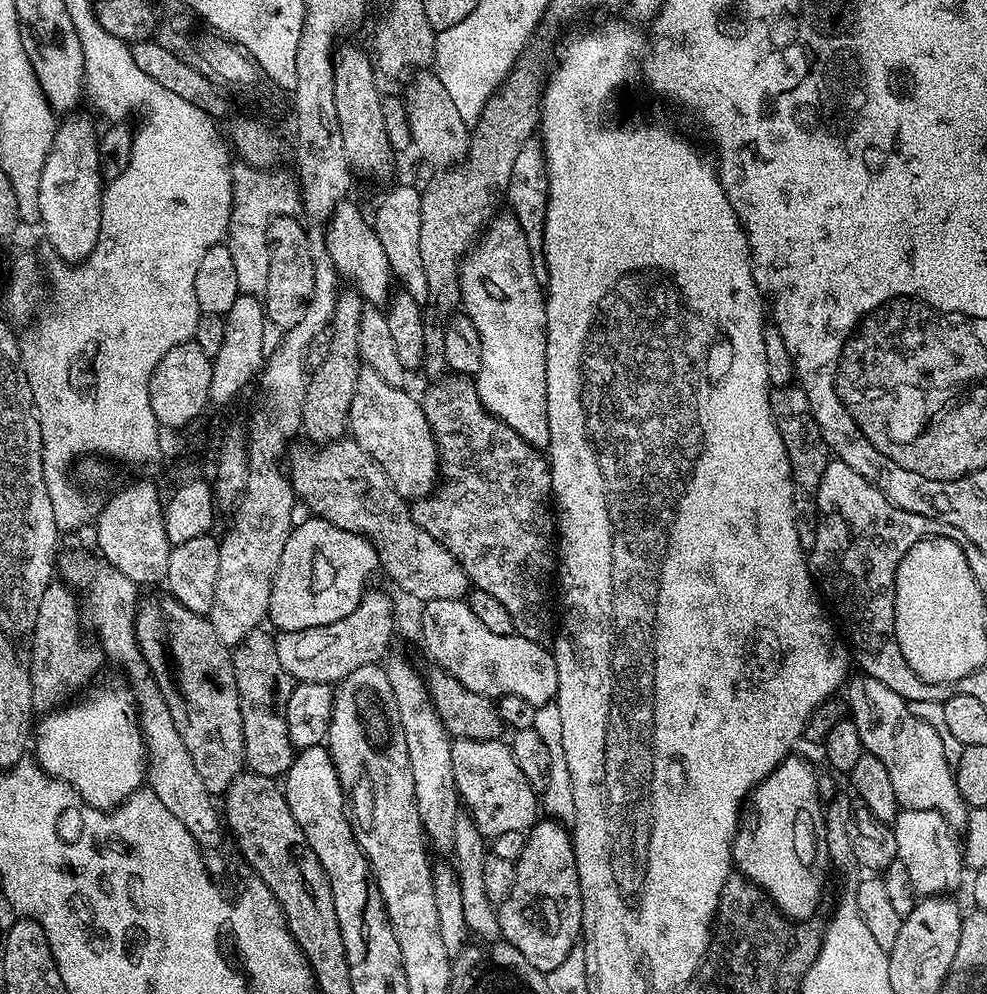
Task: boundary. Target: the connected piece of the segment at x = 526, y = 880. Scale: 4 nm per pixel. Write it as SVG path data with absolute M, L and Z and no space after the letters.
M555 818L544 819L548 820L537 819L527 829L520 856L514 860L514 886L498 904L500 936L517 947L538 973L554 970L554 966L558 966L558 962L562 962L562 958L566 958L566 954L570 954L570 950L577 947L578 937L582 932L582 894L569 829Z

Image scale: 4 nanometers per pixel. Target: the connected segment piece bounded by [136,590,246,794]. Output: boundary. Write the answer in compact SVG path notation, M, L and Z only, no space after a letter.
M161 590L146 595L136 606L136 641L140 653L148 664L148 671L163 694L174 718L174 730L186 745L186 754L194 761L194 770L202 778L202 786L213 794L222 794L246 764L244 759L244 735L242 734L242 710L238 702L238 682L234 682L234 666L229 645L218 638L211 619L207 615L190 610L175 599L171 592Z

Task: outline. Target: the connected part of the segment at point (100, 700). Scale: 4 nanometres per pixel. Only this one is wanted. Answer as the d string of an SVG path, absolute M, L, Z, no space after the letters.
M96 688L88 700L66 704L45 711L44 721L35 725L34 759L48 775L71 784L90 806L115 808L146 780L146 745L133 689Z

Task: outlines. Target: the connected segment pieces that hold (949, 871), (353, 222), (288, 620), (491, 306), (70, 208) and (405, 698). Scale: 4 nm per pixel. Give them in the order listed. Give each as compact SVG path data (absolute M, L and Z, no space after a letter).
M906 808L891 825L897 839L896 859L906 865L910 882L920 894L948 894L966 872L964 853L957 833L935 808Z
M348 198L340 199L330 219L330 227L326 232L330 256L339 275L345 281L348 279L369 305L387 305L394 288L394 277L390 262L386 258L386 250L382 250L382 242L375 227L369 221L368 224L364 221L359 206L351 204L350 201Z
M307 519L301 524L299 521L286 538L286 546L282 546L282 558L278 562L270 590L268 616L277 624L277 629L285 632L329 624L353 612L366 591L364 583L371 578L372 571L381 567L380 555L367 536L346 528L337 528L329 520Z
M493 215L488 221L482 235L475 241L474 247L461 259L460 262L460 298L462 308L467 316L473 320L477 327L478 334L481 335L481 366L480 371L475 374L476 389L482 398L488 412L493 412L499 418L506 422L515 432L519 433L524 440L530 441L536 448L547 449L550 442L550 422L548 421L548 403L546 402L546 342L548 341L548 315L546 314L546 292L542 287L542 280L536 277L538 272L537 265L532 263L530 246L526 242L526 234L522 226L516 221L515 215L508 216Z
M68 114L59 121L46 166L42 166L42 182L38 182L40 224L64 262L82 262L94 250L100 233L100 142L98 128L88 116Z
M392 656L383 661L386 678L390 678L390 686L394 686L394 702L398 702L398 718L402 718L402 734L406 734L406 750L410 754L410 774L414 774L414 798L420 824L429 845L438 851L447 853L454 846L454 822L461 813L462 802L458 797L454 782L454 766L452 765L452 740L448 735L442 718L438 718L438 710L434 710L434 702L428 693L428 685L422 672L419 672L404 656Z

